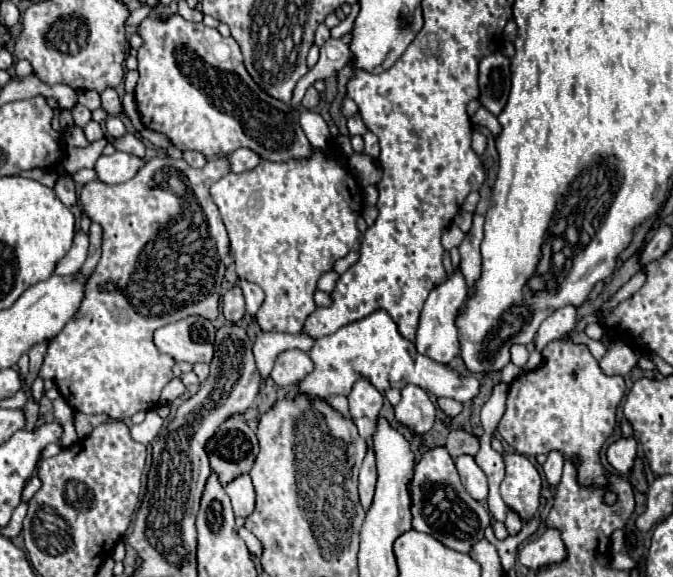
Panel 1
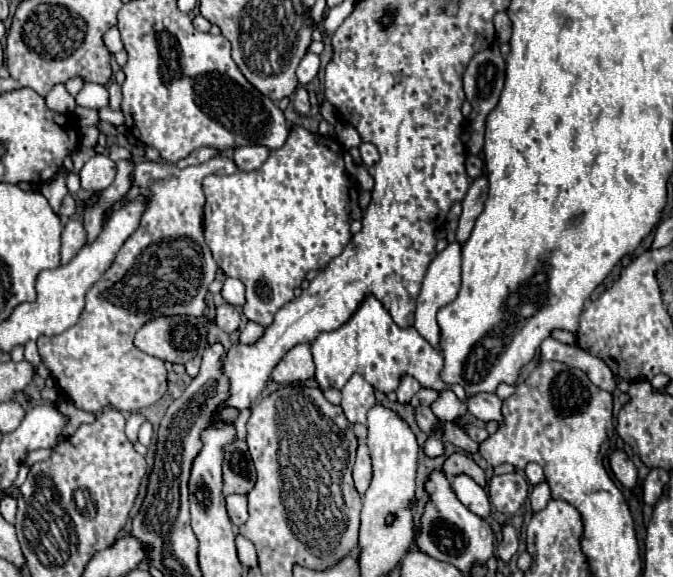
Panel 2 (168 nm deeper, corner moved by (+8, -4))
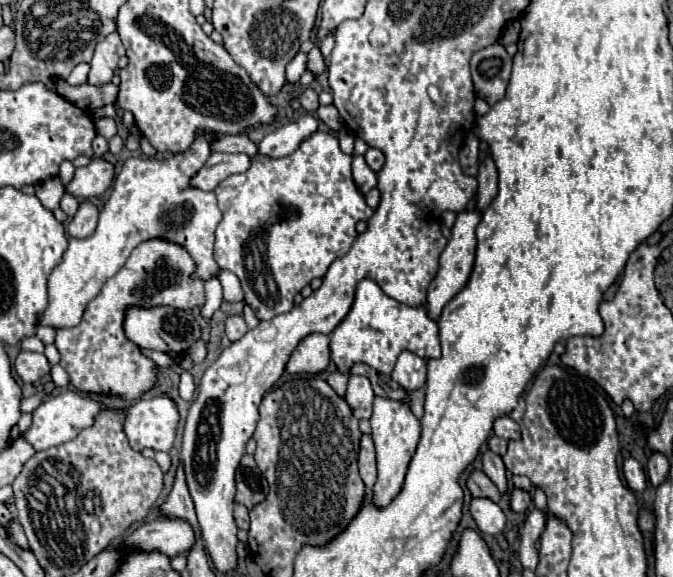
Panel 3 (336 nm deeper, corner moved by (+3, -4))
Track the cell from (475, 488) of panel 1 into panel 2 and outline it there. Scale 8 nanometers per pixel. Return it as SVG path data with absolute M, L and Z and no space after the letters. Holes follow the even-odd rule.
M457 474L451 478L451 486L453 486L453 492L457 494L457 498L461 500L461 504L465 508L469 508L473 514L485 518L489 514L489 496L487 492L473 480L469 478L467 474Z

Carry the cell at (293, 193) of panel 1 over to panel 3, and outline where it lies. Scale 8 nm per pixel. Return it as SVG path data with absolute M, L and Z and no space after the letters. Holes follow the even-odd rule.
M326 132L312 134L294 154L284 158L256 154L252 166L244 174L228 176L214 192L224 214L216 228L214 258L220 268L226 268L240 278L244 302L252 306L258 320L272 320L274 316L288 312L294 304L294 296L314 278L324 278L330 264L350 250L358 236L356 224L374 214L366 204L364 194L354 184L352 156L344 154L338 146L338 138Z

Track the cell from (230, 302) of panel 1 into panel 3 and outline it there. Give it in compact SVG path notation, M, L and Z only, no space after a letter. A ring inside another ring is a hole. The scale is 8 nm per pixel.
M228 316L226 320L226 334L230 338L230 342L236 342L240 340L244 334L246 334L246 322L242 316Z

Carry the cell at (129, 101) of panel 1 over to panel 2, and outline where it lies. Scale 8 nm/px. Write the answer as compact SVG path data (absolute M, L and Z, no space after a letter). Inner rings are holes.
M83 86L81 92L75 96L75 102L85 108L103 108L109 106L109 92L105 86Z

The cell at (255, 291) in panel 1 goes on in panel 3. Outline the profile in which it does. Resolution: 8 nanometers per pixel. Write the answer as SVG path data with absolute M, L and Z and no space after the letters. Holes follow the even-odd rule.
M222 270L218 274L218 280L220 280L222 288L224 288L224 300L228 300L228 302L242 302L244 300L240 280L238 280L238 276L234 272Z

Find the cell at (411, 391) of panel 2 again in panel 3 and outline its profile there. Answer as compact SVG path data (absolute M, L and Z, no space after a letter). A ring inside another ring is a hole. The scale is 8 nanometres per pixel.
M404 350L398 356L398 362L396 362L390 378L396 380L406 390L418 390L426 384L426 360Z

